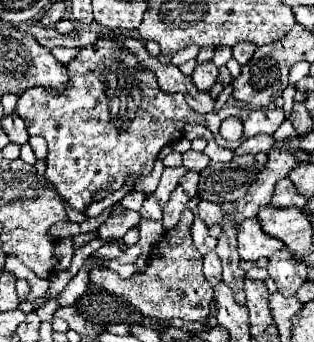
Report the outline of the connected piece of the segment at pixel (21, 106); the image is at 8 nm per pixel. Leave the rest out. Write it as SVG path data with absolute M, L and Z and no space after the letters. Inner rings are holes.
M100 38L96 44L86 46L68 64L70 82L64 94L56 94L44 88L28 88L18 96L16 112L24 118L28 134L38 134L48 142L46 180L54 182L58 194L66 204L78 212L84 212L96 192L114 194L126 178L146 178L166 144L182 138L186 124L204 124L211 130L215 142L224 148L238 148L242 140L256 134L274 134L284 122L284 110L276 108L238 108L224 106L218 114L194 112L182 94L162 92L156 84L156 76L146 70L130 52L122 52L112 38ZM236 116L244 124L244 134L236 142L228 142L220 136L222 120Z

